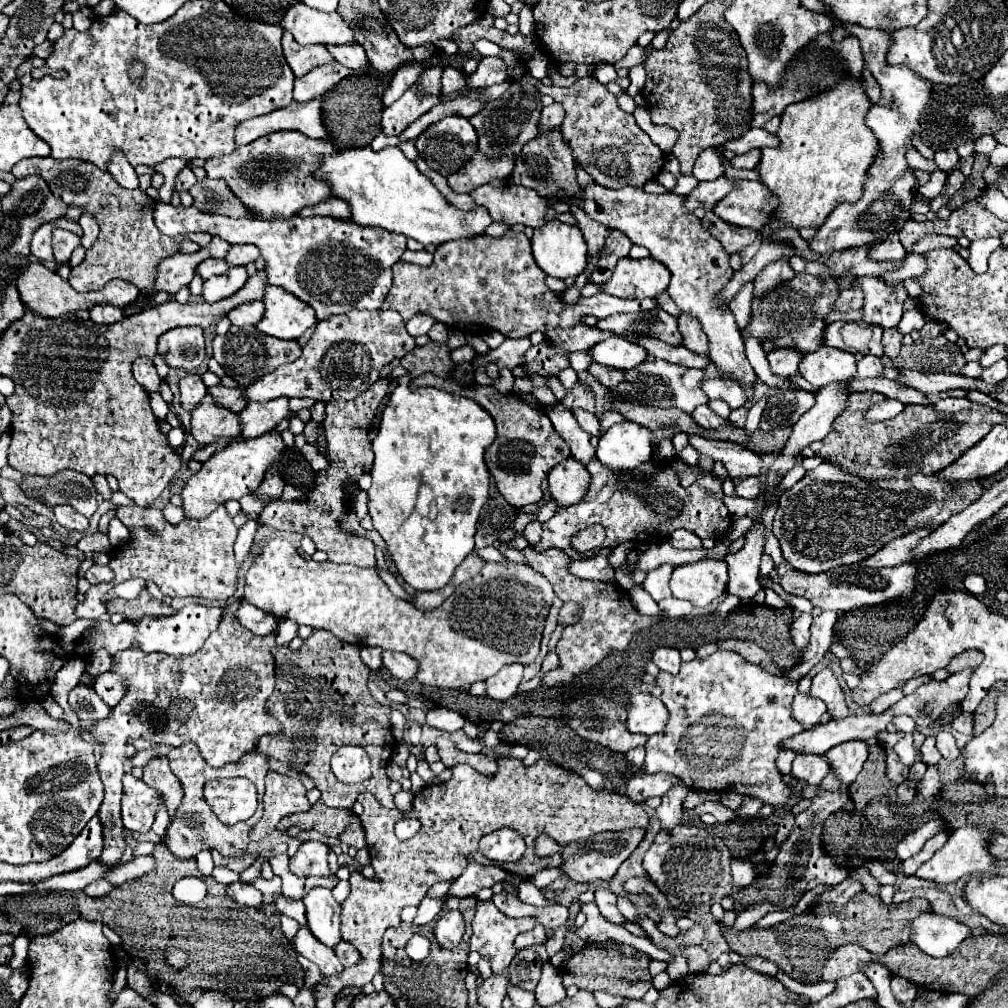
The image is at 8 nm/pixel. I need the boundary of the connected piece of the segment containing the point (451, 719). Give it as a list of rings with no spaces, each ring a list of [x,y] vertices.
[[[433,707],[427,713],[427,725],[439,729],[439,731],[459,731],[463,727],[465,719],[451,709],[445,707]]]

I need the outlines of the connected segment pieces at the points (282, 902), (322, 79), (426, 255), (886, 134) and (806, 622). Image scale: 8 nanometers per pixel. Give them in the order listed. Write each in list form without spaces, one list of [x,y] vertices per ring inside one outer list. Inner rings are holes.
[[[277,893],[275,899],[273,899],[273,905],[277,907],[279,913],[283,913],[283,915],[295,919],[295,921],[299,921],[299,925],[307,925],[307,919],[305,919],[305,905],[303,905],[303,901],[287,899],[287,897],[283,897],[281,893]]]
[[[333,63],[333,65],[321,65],[321,67],[315,67],[313,71],[309,71],[307,75],[303,77],[297,77],[295,79],[295,89],[293,89],[293,99],[297,103],[307,103],[311,99],[321,99],[333,85],[337,85],[343,77],[351,75],[351,73],[365,73],[369,71],[363,69],[363,71],[347,71],[347,67],[339,65],[339,63]]]
[[[405,251],[403,253],[403,259],[401,261],[407,261],[407,263],[415,263],[415,265],[421,265],[421,267],[427,267],[433,263],[433,255],[429,251]]]
[[[847,27],[847,31],[861,41],[865,67],[873,73],[873,77],[881,85],[883,99],[871,107],[865,123],[867,127],[871,127],[877,139],[883,141],[883,151],[879,153],[879,159],[875,159],[871,167],[871,179],[865,187],[863,197],[855,203],[849,203],[847,207],[837,207],[835,211],[831,211],[831,215],[825,219],[815,239],[809,241],[813,251],[817,251],[819,255],[837,249],[849,249],[885,241],[889,233],[901,229],[903,227],[901,223],[909,219],[907,209],[911,207],[917,195],[917,181],[913,177],[913,171],[905,163],[905,149],[911,147],[911,135],[919,133],[919,115],[927,105],[927,101],[931,99],[931,87],[933,87],[931,83],[919,79],[911,69],[891,67],[887,63],[887,53],[893,43],[887,31],[867,29],[867,27]]]
[[[801,613],[791,625],[791,637],[795,647],[805,649],[809,643],[809,627],[811,627],[811,613]]]

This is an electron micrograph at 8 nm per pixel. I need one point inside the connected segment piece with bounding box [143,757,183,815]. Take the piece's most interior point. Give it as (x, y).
(157, 774)

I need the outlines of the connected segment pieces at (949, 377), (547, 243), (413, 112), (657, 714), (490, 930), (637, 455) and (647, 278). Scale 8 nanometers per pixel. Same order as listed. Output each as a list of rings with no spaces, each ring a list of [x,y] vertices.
[[[905,371],[905,379],[899,381],[903,385],[909,385],[925,395],[935,395],[935,393],[943,393],[949,389],[969,389],[975,387],[977,391],[987,391],[987,389],[1003,389],[1003,383],[995,383],[989,385],[983,379],[975,379],[975,377],[965,377],[961,373],[921,373],[921,371]]]
[[[547,221],[543,227],[535,229],[533,239],[535,263],[545,271],[545,275],[557,279],[569,279],[585,273],[587,267],[587,243],[577,227]]]
[[[415,87],[407,89],[393,105],[389,105],[383,111],[383,119],[381,119],[383,133],[385,135],[401,135],[415,119],[425,115],[437,103],[439,103],[439,97],[431,95],[431,97],[419,99],[415,95]]]
[[[651,693],[631,695],[631,711],[627,711],[627,729],[631,733],[655,735],[663,731],[669,719],[667,707]]]
[[[477,901],[475,917],[473,917],[473,935],[471,949],[491,959],[493,973],[507,973],[511,963],[511,947],[513,939],[519,933],[531,931],[535,925],[535,917],[513,919],[489,901]]]
[[[625,421],[621,425],[613,425],[609,431],[603,433],[595,455],[611,469],[635,469],[651,461],[651,437],[653,435],[647,427]]]
[[[623,257],[617,261],[611,279],[603,285],[603,291],[607,295],[625,299],[645,299],[663,293],[669,285],[669,279],[669,269],[653,257]]]

